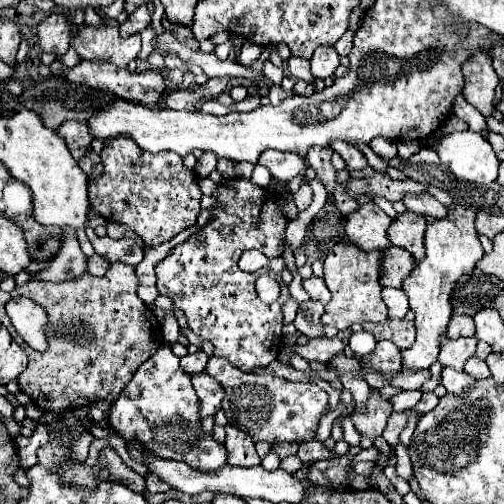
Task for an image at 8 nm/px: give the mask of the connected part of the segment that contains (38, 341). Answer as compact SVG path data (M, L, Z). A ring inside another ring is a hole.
M16 297L6 305L6 313L12 319L12 325L20 333L20 337L36 351L48 349L48 339L44 333L46 327L46 311L38 303L26 297Z

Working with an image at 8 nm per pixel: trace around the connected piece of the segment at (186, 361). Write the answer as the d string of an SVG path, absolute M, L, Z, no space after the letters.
M196 351L196 353L188 353L186 357L182 357L180 365L182 365L182 371L186 371L188 375L194 375L194 373L204 371L206 361L208 361L208 355L204 351Z

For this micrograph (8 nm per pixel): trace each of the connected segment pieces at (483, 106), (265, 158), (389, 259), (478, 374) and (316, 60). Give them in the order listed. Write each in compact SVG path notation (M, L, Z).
M476 51L474 57L464 61L462 65L464 73L464 97L470 105L474 105L484 117L492 115L492 101L494 101L494 89L498 85L498 75L492 67L492 59L488 51Z
M264 151L258 163L264 165L272 173L272 177L280 181L290 181L306 169L304 157L294 153L284 153L284 151Z
M388 247L382 253L382 269L380 269L380 285L382 287L402 287L404 279L412 273L414 259L408 251L400 247Z
M470 357L470 359L466 361L466 365L464 365L464 371L466 371L468 375L472 375L474 379L486 379L486 377L490 377L488 365L486 365L484 361L476 359L476 357Z
M318 47L312 57L312 75L316 79L334 77L334 71L340 67L340 57L334 47Z

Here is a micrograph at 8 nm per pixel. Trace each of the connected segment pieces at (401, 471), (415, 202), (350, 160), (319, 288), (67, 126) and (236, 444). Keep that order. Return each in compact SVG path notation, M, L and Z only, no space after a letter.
M402 443L396 445L396 451L394 455L398 457L398 465L396 465L396 473L404 479L404 481L414 481L414 473L412 473L412 463L410 463L410 457L408 457L408 451L404 449Z
M406 195L404 205L406 205L406 209L410 209L418 215L428 215L434 219L442 219L448 215L446 207L440 201L436 201L432 195Z
M334 139L334 143L330 143L330 147L346 161L348 169L364 169L368 165L366 157L350 143L342 143L340 139Z
M310 277L310 279L304 279L304 289L308 291L308 295L316 301L322 301L322 303L328 303L330 301L330 289L326 287L324 279L322 277Z
M66 121L60 125L60 129L56 133L66 141L74 159L80 159L82 155L86 155L86 149L90 147L90 143L94 139L88 131L88 125L80 123L80 121Z
M226 425L226 451L228 451L228 463L234 467L254 467L260 463L260 457L256 455L254 443L250 435L242 433L240 429Z

